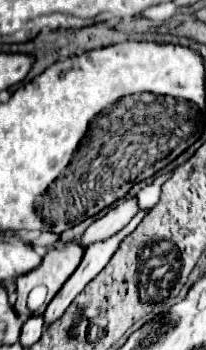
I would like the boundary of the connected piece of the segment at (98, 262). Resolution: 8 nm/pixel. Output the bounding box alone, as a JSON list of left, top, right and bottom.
[44,212,146,326]

